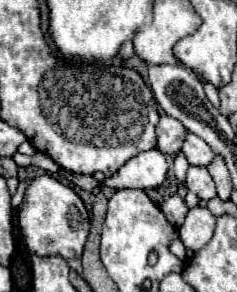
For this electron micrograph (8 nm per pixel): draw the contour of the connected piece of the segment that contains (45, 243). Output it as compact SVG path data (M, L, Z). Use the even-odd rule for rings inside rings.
M38 175L30 181L24 201L18 207L18 225L28 249L40 257L60 255L64 259L80 259L88 237L88 211L74 189L50 175Z

